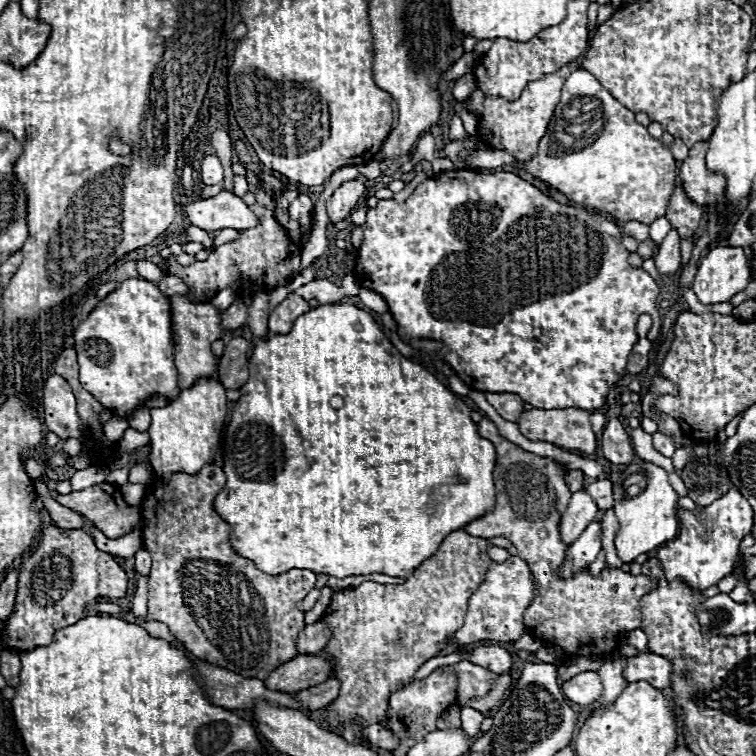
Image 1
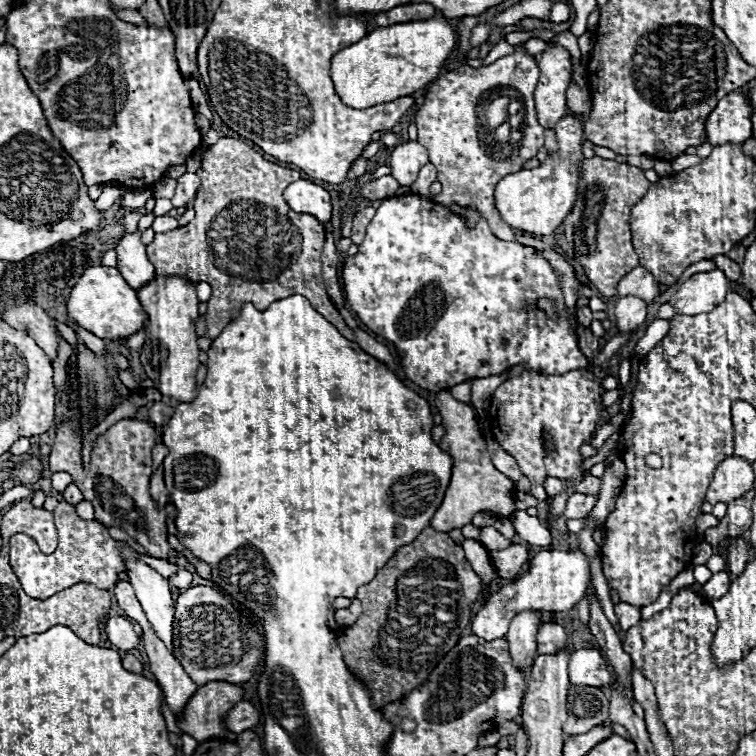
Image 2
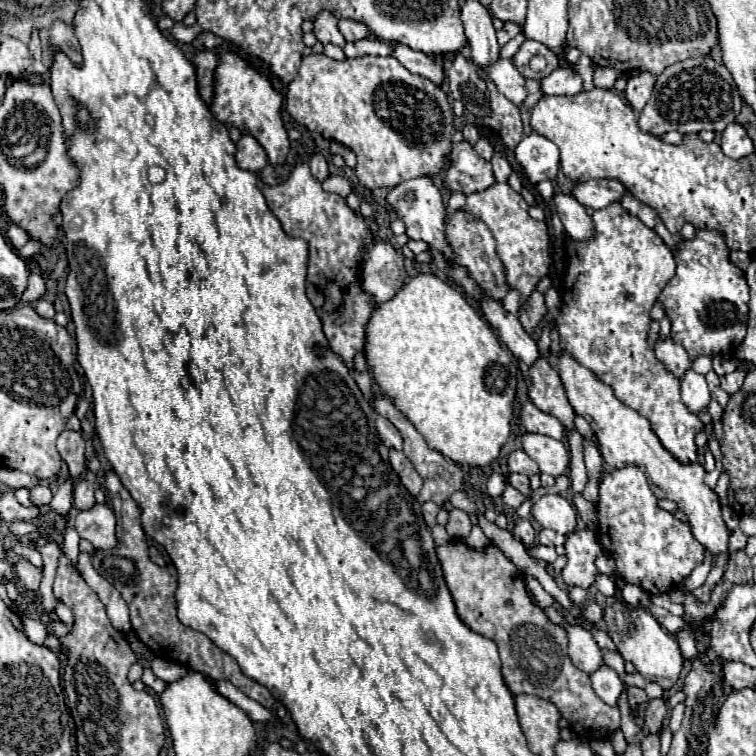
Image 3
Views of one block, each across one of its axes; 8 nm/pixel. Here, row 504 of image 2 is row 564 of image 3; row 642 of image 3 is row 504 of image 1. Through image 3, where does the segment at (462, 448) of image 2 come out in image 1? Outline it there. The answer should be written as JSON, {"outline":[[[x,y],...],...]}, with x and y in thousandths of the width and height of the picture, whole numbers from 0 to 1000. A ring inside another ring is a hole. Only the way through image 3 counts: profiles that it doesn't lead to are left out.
{"outline":[[[640,550],[632,561],[632,571],[638,579],[648,582],[659,598],[653,619],[656,672],[653,677],[646,677],[643,683],[614,696],[614,701],[635,712],[667,709],[685,725],[685,735],[698,743],[712,775],[712,788],[693,810],[693,823],[709,844],[720,852],[741,854],[754,870],[799,870],[810,865],[825,836],[847,831],[844,796],[868,778],[868,767],[854,759],[836,762],[820,751],[799,751],[791,762],[775,751],[757,765],[743,765],[741,751],[749,743],[751,722],[743,717],[741,688],[754,661],[749,622],[738,611],[733,614],[730,606],[709,603],[664,579],[656,561],[646,550]]]}

